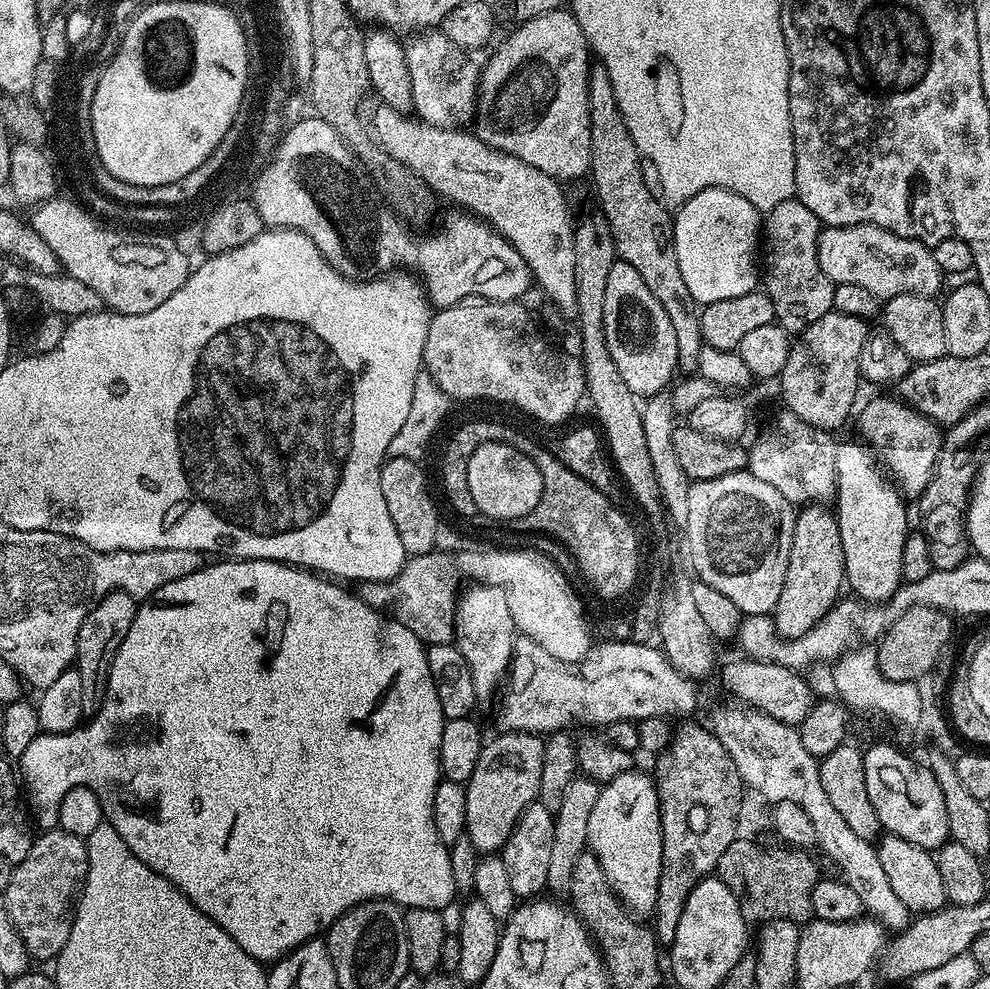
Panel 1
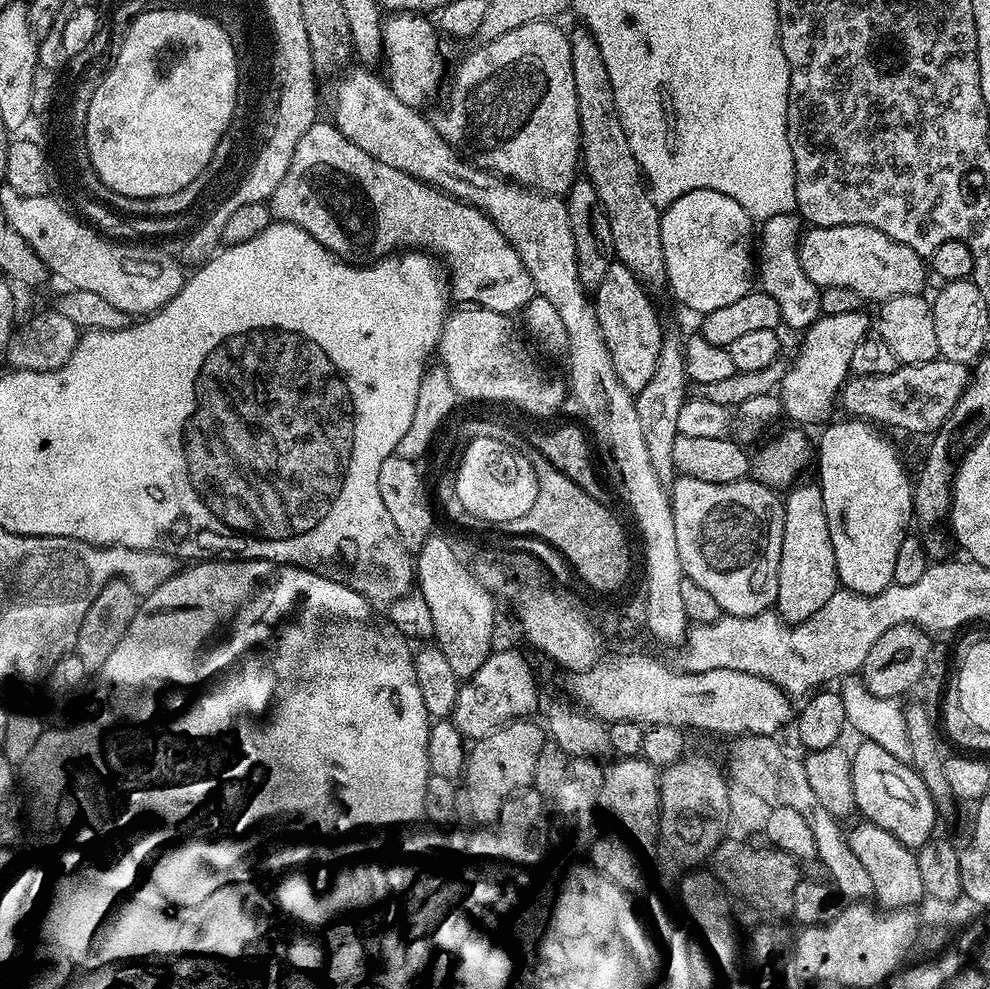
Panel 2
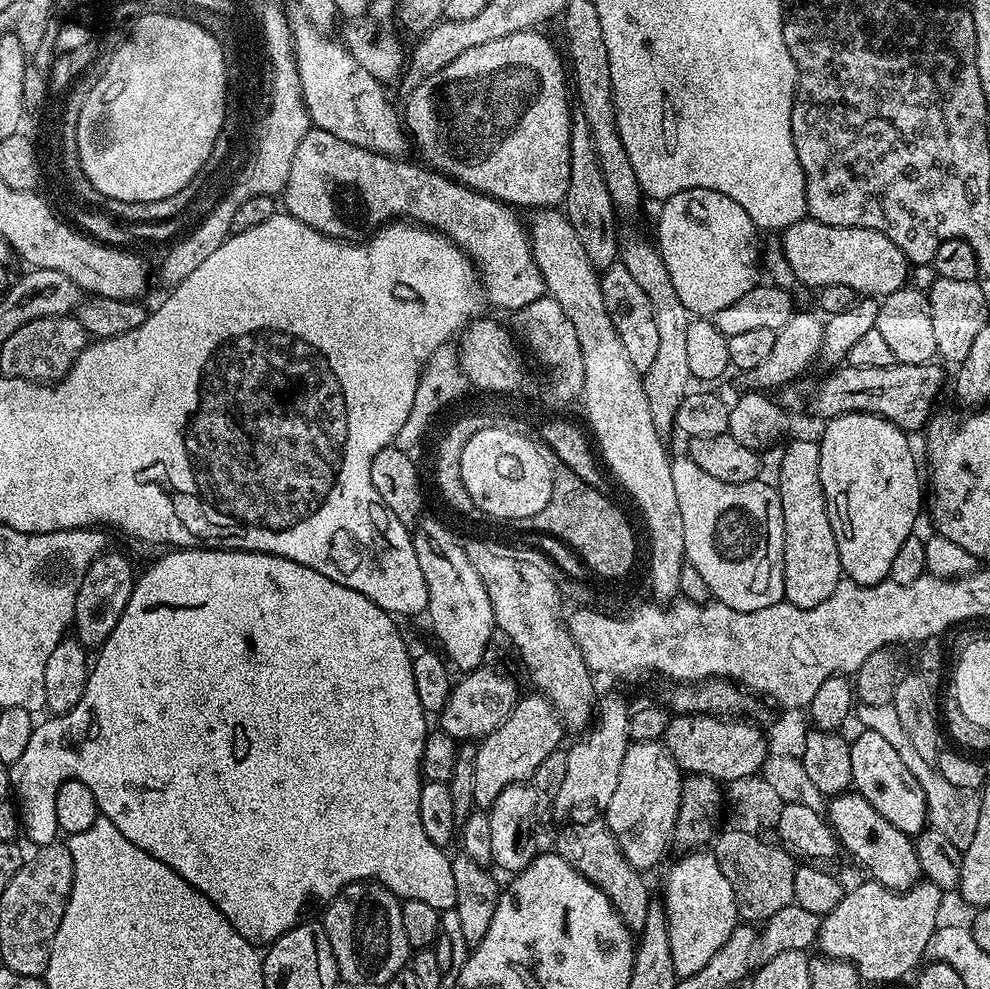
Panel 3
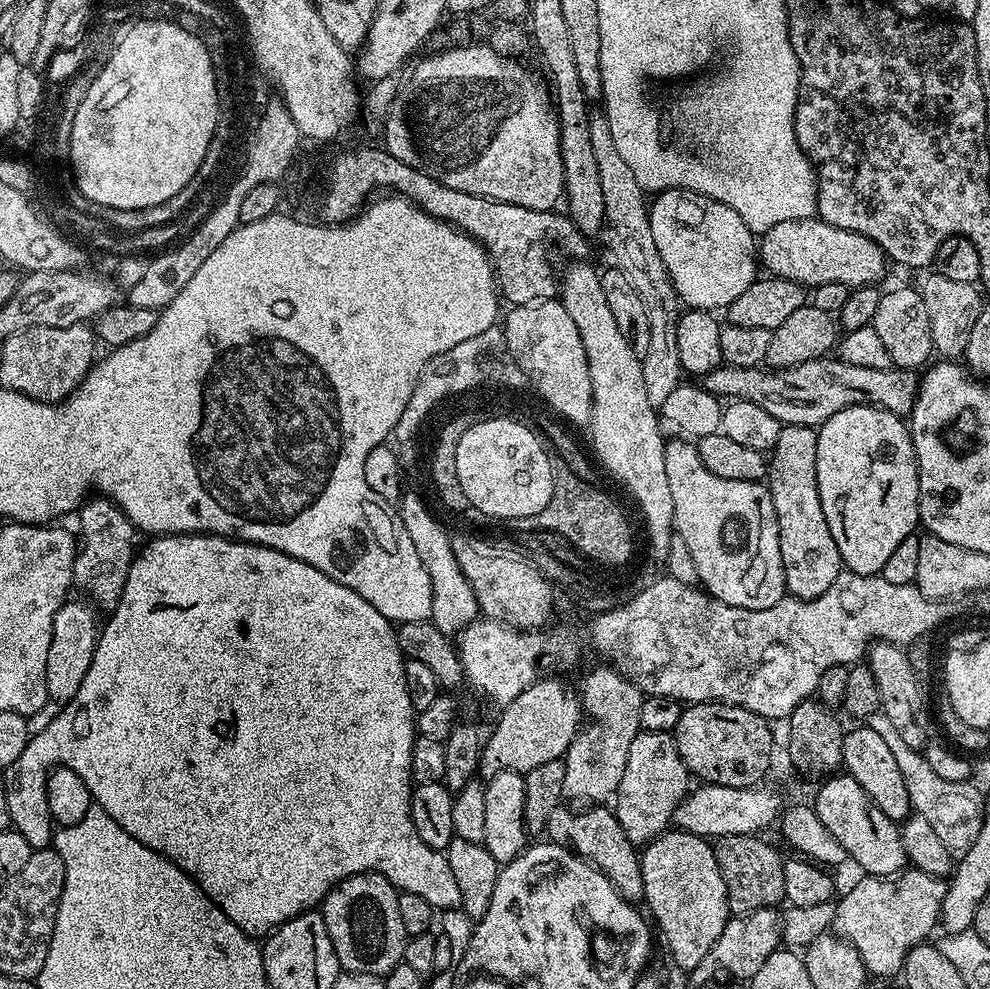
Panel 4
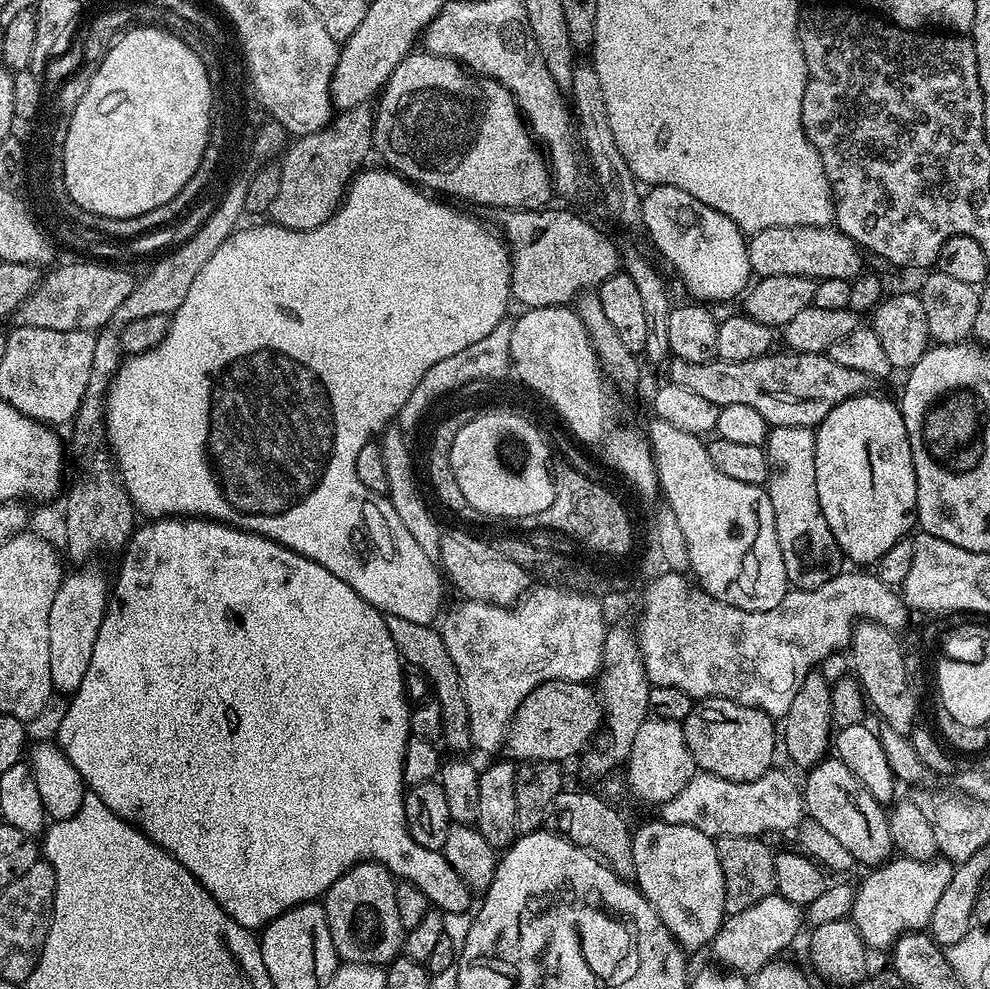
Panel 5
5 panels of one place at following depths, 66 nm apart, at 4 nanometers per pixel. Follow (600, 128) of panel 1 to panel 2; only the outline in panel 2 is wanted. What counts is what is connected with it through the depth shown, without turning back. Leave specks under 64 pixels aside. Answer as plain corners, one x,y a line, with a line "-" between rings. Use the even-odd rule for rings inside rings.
583,26
571,29
570,58
574,66
574,94
578,94
582,170
594,190
598,190
602,206
606,206
616,259
645,285
664,284
667,268
662,248
662,212
652,201
638,158
634,158
626,130
622,130
622,118
618,118
618,106
614,106
614,86
610,86
602,50
598,50
594,34

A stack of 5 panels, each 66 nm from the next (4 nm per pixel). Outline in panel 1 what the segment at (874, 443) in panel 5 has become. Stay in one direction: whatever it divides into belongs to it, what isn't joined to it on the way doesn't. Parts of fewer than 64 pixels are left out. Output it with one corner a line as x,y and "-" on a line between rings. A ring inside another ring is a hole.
863,442
855,443
836,445
834,515
842,534
844,579
859,599
883,602
900,589
904,580
902,546
910,531
908,508
899,488
877,467
873,449

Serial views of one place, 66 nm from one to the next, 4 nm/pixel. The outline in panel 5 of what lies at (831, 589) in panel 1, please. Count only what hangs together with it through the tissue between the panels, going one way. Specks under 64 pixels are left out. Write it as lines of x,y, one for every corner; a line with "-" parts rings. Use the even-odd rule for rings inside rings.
798,426
773,427
768,434
766,451
766,491
770,506
774,506
774,526
788,583
796,588
817,588
841,571
842,553
836,545
834,534
830,534
830,526
826,526
826,514
822,514
822,506
818,502
818,478
814,466
815,431

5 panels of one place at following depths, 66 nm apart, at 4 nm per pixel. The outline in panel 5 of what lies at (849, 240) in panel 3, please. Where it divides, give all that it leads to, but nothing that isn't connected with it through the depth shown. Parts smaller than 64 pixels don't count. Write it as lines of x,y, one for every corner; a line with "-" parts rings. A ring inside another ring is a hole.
778,226
751,233
748,240
748,257
757,277
774,274
798,274
817,282
826,278
855,280
861,275
861,249
845,232
835,226

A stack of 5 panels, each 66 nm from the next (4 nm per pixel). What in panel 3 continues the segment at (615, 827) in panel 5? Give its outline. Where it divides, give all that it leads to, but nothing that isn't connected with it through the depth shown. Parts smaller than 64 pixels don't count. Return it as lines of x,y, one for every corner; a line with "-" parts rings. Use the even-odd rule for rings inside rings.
588,818
583,822
568,822
556,836
555,851
563,856
574,870
578,870
590,882
594,882
610,898
616,907
616,912
624,920
625,926
633,930
643,928
650,897
648,897
648,884
643,880
641,869
633,866
622,854
616,836
608,829
603,819

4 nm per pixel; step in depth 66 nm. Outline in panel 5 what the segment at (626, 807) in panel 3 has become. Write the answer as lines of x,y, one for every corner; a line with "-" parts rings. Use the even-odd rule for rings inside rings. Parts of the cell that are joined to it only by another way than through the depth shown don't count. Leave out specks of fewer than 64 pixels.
655,718
644,720
642,726
638,726
634,746
630,746
627,768
628,784
638,799
659,806
674,798
674,794
678,794
678,790
682,790
682,786
686,786
686,782
690,782
690,778
698,771
690,754
690,746
686,746
683,723

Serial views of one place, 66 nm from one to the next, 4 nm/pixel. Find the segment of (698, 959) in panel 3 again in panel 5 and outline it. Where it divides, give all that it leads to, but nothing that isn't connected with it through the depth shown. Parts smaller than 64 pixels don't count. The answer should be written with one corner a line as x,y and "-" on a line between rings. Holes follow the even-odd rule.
653,818
649,824
638,827
632,833
632,849
634,850
634,883
641,894
650,902
650,906
662,918
666,930
680,943
681,948
707,949
718,930
724,925
725,911
724,879
722,878
722,862
718,862
718,850
713,837
702,834
702,830
694,830
694,826
674,826
670,822

